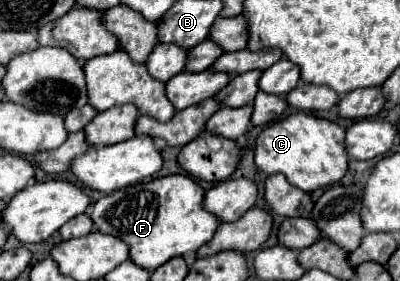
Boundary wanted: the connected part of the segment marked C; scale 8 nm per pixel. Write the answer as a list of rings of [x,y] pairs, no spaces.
[[[294,112],[284,120],[278,120],[270,126],[266,126],[258,140],[254,150],[256,166],[264,174],[276,174],[282,172],[290,184],[304,192],[314,192],[324,186],[332,186],[340,182],[340,178],[348,170],[348,156],[346,156],[346,142],[344,142],[346,130],[330,122],[326,118],[316,118],[306,112]]]

